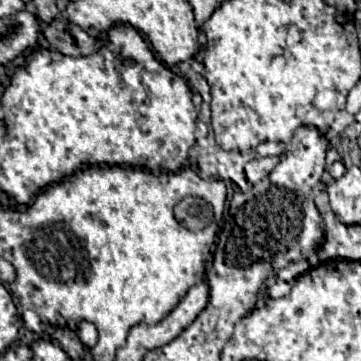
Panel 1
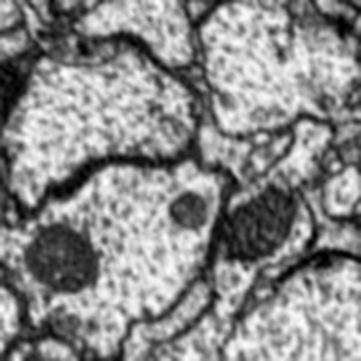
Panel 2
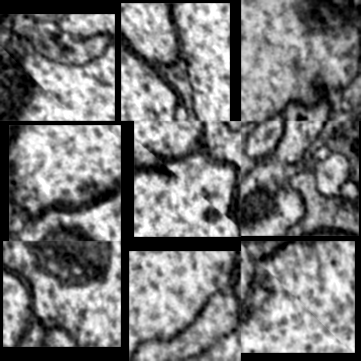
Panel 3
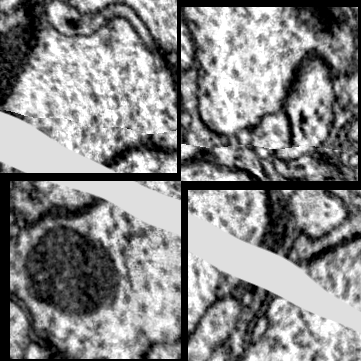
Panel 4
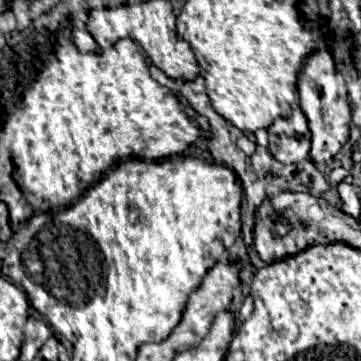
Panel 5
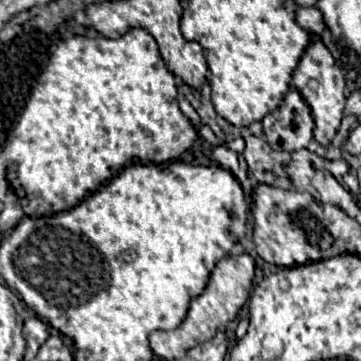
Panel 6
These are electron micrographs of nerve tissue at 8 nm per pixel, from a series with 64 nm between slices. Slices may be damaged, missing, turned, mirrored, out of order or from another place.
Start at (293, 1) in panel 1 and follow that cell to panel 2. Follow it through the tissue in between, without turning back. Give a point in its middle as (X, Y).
(266, 67)

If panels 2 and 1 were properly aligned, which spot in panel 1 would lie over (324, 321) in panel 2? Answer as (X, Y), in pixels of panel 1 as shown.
(329, 322)

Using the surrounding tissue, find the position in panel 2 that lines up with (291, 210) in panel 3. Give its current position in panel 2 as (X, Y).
(297, 229)

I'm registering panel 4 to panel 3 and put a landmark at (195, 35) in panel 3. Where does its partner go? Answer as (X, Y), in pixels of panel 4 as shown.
(208, 36)

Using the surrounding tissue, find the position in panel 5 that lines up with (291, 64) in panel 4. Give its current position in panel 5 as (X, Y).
(301, 74)

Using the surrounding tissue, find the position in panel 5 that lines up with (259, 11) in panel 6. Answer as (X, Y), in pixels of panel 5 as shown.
(251, 3)

